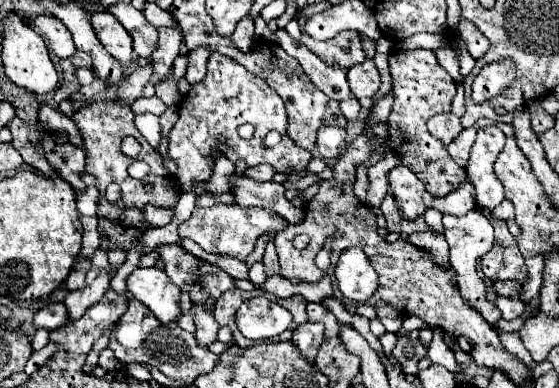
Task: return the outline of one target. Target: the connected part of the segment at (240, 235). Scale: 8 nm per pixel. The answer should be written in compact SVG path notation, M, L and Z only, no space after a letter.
M217 203L213 207L195 207L193 215L179 225L181 239L191 239L207 253L231 255L237 259L247 259L253 249L255 241L263 233L277 233L283 229L283 219L273 213L271 209L263 207L239 207L239 205L225 205Z

